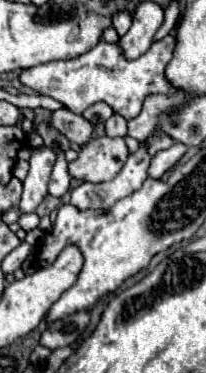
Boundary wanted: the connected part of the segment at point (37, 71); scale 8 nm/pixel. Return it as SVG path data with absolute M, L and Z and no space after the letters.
M165 36L151 44L151 48L139 56L137 60L125 60L121 56L121 48L117 44L107 44L101 40L95 48L89 52L71 58L71 60L57 60L47 62L41 66L33 66L21 72L19 80L33 88L39 94L47 94L61 104L65 104L71 112L83 114L85 108L89 108L95 102L107 102L113 112L121 114L125 120L131 120L139 116L145 96L149 94L175 94L179 92L167 78L165 78L165 66L173 58L175 50L175 36Z

